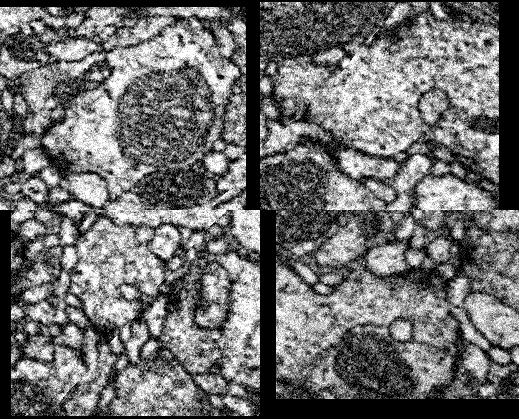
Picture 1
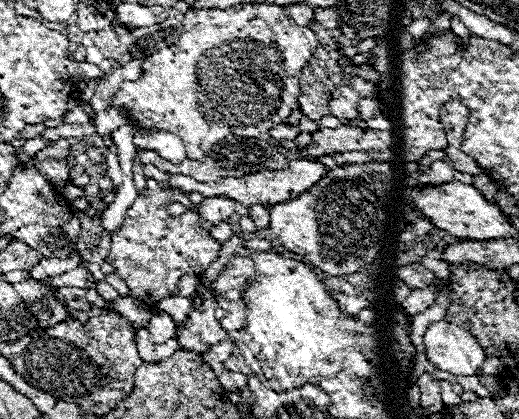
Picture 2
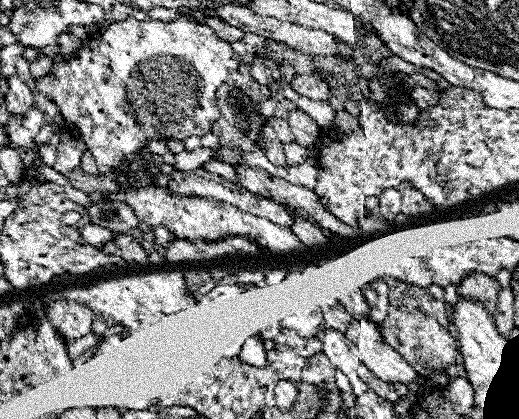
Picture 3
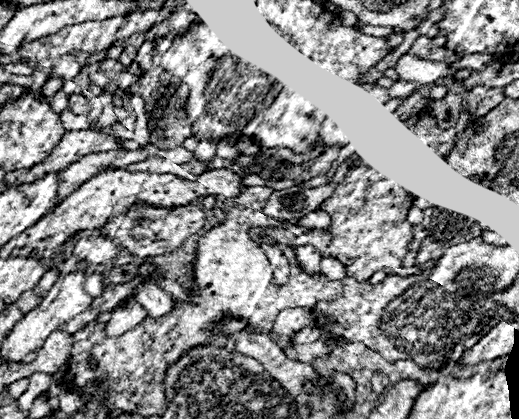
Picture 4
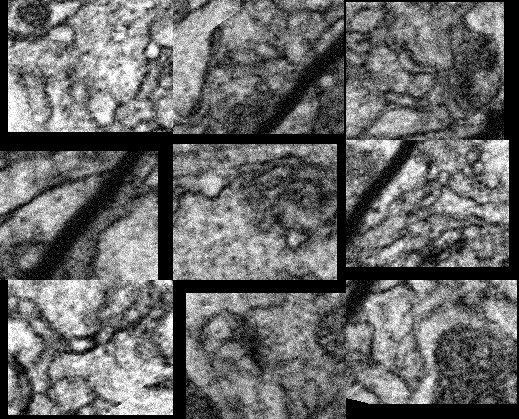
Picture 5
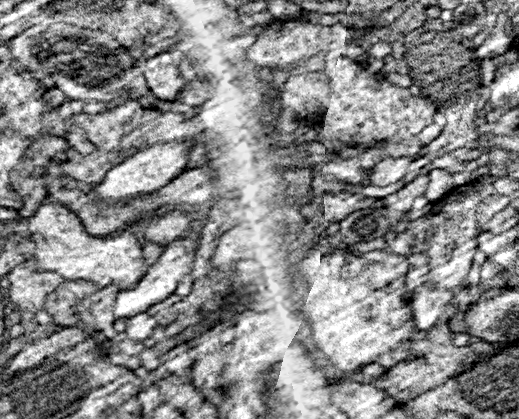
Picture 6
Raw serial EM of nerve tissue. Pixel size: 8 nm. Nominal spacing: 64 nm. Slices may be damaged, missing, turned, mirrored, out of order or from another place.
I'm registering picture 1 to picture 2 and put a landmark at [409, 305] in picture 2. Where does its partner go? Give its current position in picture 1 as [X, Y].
[440, 273]

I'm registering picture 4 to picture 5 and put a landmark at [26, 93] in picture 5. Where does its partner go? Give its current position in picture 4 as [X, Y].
[264, 250]

